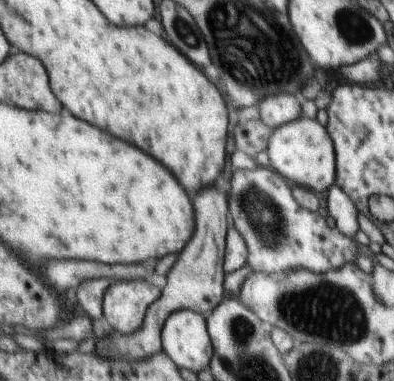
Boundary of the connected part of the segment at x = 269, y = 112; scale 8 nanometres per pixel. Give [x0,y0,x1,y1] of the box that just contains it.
[258,93,302,131]

